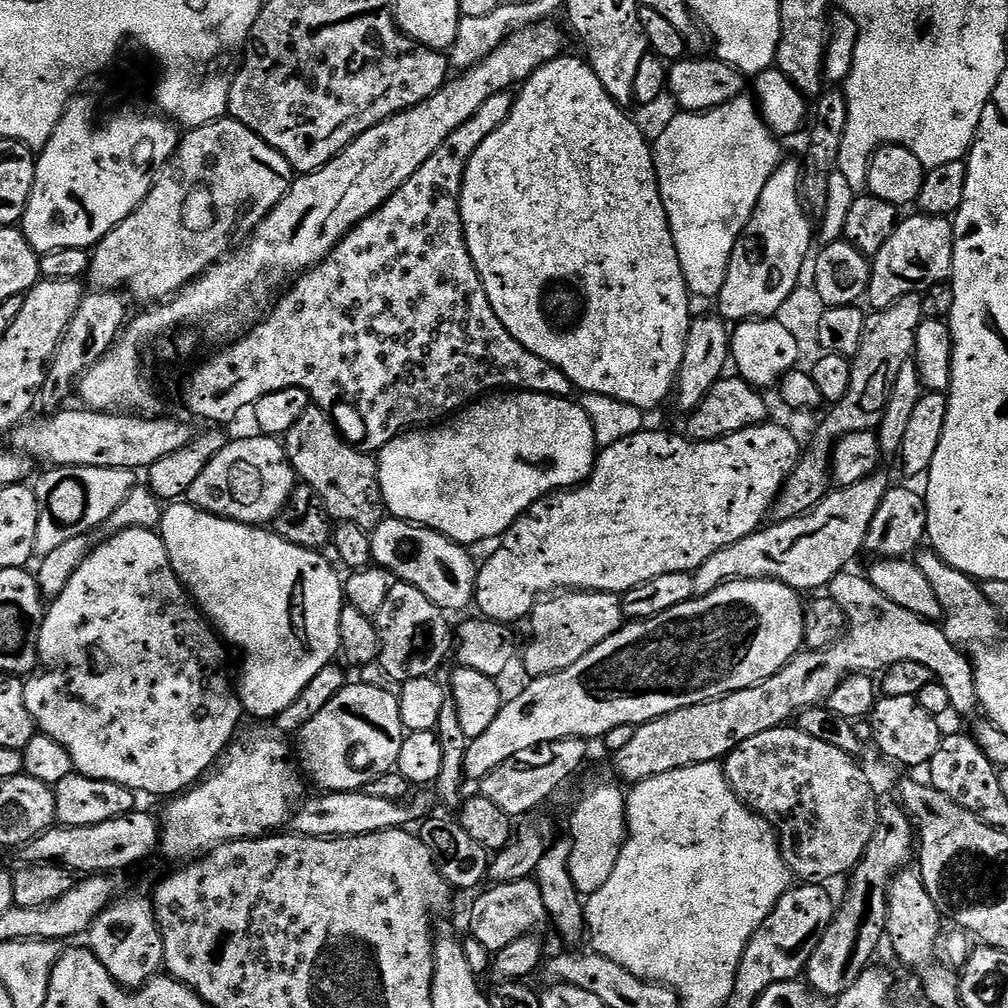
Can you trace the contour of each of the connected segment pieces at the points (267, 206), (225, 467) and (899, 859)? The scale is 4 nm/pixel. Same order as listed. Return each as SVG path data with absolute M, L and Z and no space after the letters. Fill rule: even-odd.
M225 118L215 120L213 124L203 124L200 128L185 131L181 135L176 153L172 155L168 165L161 170L159 178L156 179L150 190L150 194L146 194L146 198L136 207L134 214L130 214L118 227L110 230L110 234L106 234L106 238L102 238L100 243L96 245L92 252L92 265L89 266L87 275L87 279L92 280L91 287L96 290L125 290L124 288L129 288L133 296L131 296L131 299L133 301L135 301L134 299L141 300L144 306L152 306L157 302L167 301L176 293L182 291L187 284L197 280L212 265L224 259L237 246L243 245L248 237L256 231L256 227L271 214L274 206L278 206L278 202L291 188L293 179L292 167L286 162L282 153L274 151L262 137L257 136L255 132L251 132L245 124L240 124L231 118Z
M255 435L248 436L245 440L233 439L212 459L210 466L202 470L194 486L190 486L186 497L188 503L202 511L222 516L225 520L236 520L239 524L268 526L275 521L276 516L284 509L286 502L292 496L292 491L296 489L298 477L292 469L292 463L288 461L287 450L277 437Z
M895 799L892 800L885 804L883 801L879 805L880 817L876 823L874 838L860 863L852 869L847 881L848 893L845 894L844 901L839 901L836 917L828 923L826 934L822 934L822 942L818 942L808 963L806 983L813 992L825 998L838 998L873 963L872 955L875 954L880 940L882 944L886 936L888 883L895 873L913 859L913 821L901 805Z

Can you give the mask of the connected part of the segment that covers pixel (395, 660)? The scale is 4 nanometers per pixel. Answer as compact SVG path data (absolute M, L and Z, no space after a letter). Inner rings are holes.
M403 582L393 583L390 594L386 594L386 602L382 605L382 610L378 610L378 614L374 617L376 633L378 634L378 642L380 643L380 647L378 649L378 665L380 664L381 670L384 671L390 679L396 680L395 683L397 685L404 684L406 681L413 680L414 678L422 678L423 676L432 676L433 674L436 674L436 671L440 668L440 663L442 663L447 656L449 659L450 645L454 640L453 633L450 631L450 624L448 628L447 619L449 620L449 617L446 615L444 609L440 608L434 602L430 602L430 598L426 598L426 594L422 594L422 590L418 590L414 586L410 586Z

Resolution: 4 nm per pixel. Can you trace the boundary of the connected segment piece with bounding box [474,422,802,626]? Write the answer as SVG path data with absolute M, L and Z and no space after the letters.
M772 423L755 424L752 428L738 430L718 440L693 440L684 434L675 436L672 432L642 430L630 438L622 438L622 442L614 442L614 446L603 449L597 455L596 465L583 484L554 492L550 496L543 496L538 502L531 504L527 512L520 519L515 520L512 527L499 537L495 545L497 546L496 553L485 564L481 563L476 573L474 604L475 607L480 607L479 615L495 620L497 624L512 626L515 620L520 620L523 616L524 619L531 617L532 609L536 607L541 597L555 593L557 590L623 594L634 590L634 586L642 586L642 582L650 582L650 578L658 578L658 574L695 572L698 566L702 566L702 562L706 562L706 558L710 558L710 554L718 554L718 550L746 538L765 523L766 517L772 511L772 503L780 495L786 478L799 462L802 455L802 444L796 441L796 436L790 429Z

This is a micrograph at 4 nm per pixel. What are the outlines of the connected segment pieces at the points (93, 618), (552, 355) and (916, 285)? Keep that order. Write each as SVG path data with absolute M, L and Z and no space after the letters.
M131 528L130 530L122 530L118 534L101 539L96 547L92 549L90 555L83 560L78 566L78 570L74 570L74 578L70 578L70 582L66 582L66 590L62 590L62 594L55 597L47 605L44 621L40 627L40 637L38 638L38 670L33 671L27 677L24 689L26 690L26 710L30 710L30 714L34 718L37 729L43 735L54 738L54 742L58 742L62 746L66 746L66 750L72 759L72 767L79 772L81 776L90 779L100 779L106 783L117 783L120 786L131 788L136 794L149 792L152 796L164 796L163 798L172 798L177 794L189 789L193 784L197 783L219 761L224 755L229 744L233 743L236 727L240 724L240 716L242 717L242 709L240 707L240 698L237 689L234 687L234 680L228 677L228 656L224 653L225 645L222 643L221 637L214 631L211 623L206 619L203 612L196 607L191 596L188 595L187 588L180 583L176 577L176 571L172 568L170 562L170 554L166 554L166 546L162 542L159 531L150 528Z
M561 54L546 62L519 85L512 113L506 122L502 122L502 126L498 126L498 130L494 130L494 134L490 134L490 138L486 138L486 142L482 142L482 146L478 146L478 150L469 158L460 191L460 217L464 223L466 246L482 278L486 298L490 298L494 314L498 314L509 334L526 350L562 370L562 374L566 374L566 378L570 378L581 393L605 396L641 410L649 410L673 395L676 375L680 372L684 357L684 337L694 319L693 301L682 274L682 262L678 262L670 222L662 206L653 145L642 135L635 119L624 112L627 111L614 98L610 98L610 94L606 94L606 86L598 82L598 74L594 74L587 59L580 57L579 60L576 56Z
M915 215L909 220L901 219L897 223L894 234L890 234L886 246L882 246L882 250L878 250L878 254L871 261L872 277L868 283L866 300L867 303L872 303L873 309L890 306L895 300L906 294L927 293L927 288L932 288L935 284L942 283L943 280L945 283L952 275L952 263L954 262L953 221L942 216Z

